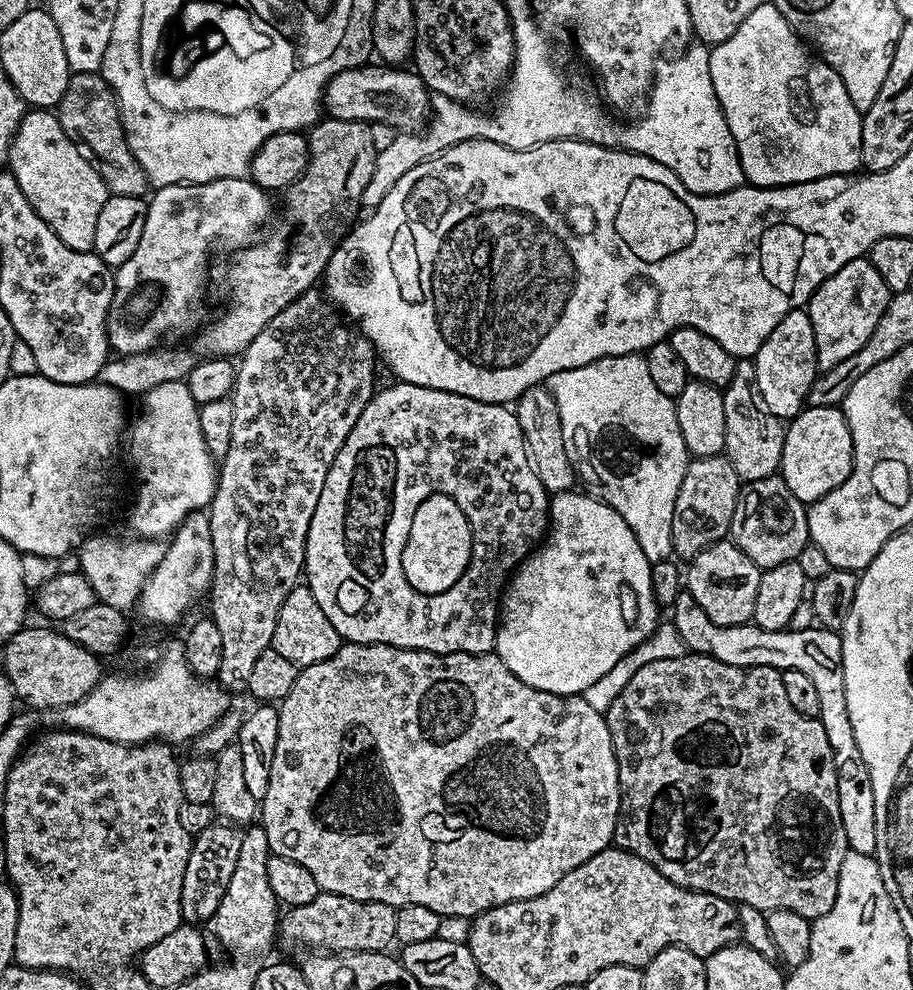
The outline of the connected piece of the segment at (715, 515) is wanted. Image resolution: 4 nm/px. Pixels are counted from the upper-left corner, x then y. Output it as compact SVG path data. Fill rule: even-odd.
M721 454L689 459L682 486L678 486L678 498L674 502L672 551L677 557L697 556L707 544L714 544L729 535L741 487L740 476L727 456Z

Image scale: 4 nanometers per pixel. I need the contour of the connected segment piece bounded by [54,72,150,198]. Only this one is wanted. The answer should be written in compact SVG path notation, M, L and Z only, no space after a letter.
M100 72L71 73L68 77L66 94L62 94L62 98L54 111L60 119L62 130L66 130L68 136L83 145L94 157L104 180L108 183L111 195L141 198L149 195L148 175L130 150L128 139L124 133L122 105L116 98L116 89L111 88L104 81Z

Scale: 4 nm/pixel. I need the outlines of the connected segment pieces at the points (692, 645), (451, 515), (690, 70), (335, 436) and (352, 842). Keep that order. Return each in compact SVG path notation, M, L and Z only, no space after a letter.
M681 590L670 606L670 623L678 630L685 649L697 656L712 656L726 666L770 666L793 668L808 675L818 689L819 720L826 726L826 738L830 738L830 750L834 754L834 766L838 774L838 810L842 810L842 830L846 830L849 849L858 854L875 856L878 846L878 826L874 822L874 786L870 782L870 770L854 742L854 726L850 726L850 710L846 710L846 690L842 670L842 642L839 631L813 626L793 632L762 630L755 622L738 626L718 626L706 618L706 610L694 602L687 590Z
M448 495L427 496L419 504L410 524L410 535L402 552L403 573L419 593L444 593L465 572L472 548L472 531L461 507Z
M532 32L517 35L512 68L503 89L504 97L502 92L500 105L489 116L458 100L436 98L430 104L430 119L419 134L396 134L394 128L380 121L369 125L377 154L374 174L370 174L366 190L362 190L360 207L364 210L376 208L394 182L414 170L414 166L445 152L450 146L461 144L463 140L489 140L519 152L551 140L585 140L604 148L634 151L639 156L662 162L662 166L674 170L677 178L693 190L741 187L745 179L740 155L730 134L730 126L720 115L720 103L712 95L705 53L697 52L700 48L694 42L688 50L685 56L657 63L654 87L646 100L648 117L641 124L624 125L615 124L608 117L609 109L595 91L587 92L582 85L571 84L564 77L563 70L552 61L542 37Z
M319 291L303 292L294 302L286 306L266 326L262 326L262 334L250 342L238 360L236 370L236 387L230 397L234 406L234 426L230 429L230 450L226 450L226 458L218 466L216 477L216 493L210 507L207 509L210 522L210 542L214 544L214 570L212 571L212 612L210 619L218 626L222 633L222 666L217 670L215 679L221 688L229 694L247 693L252 677L252 668L257 658L267 648L271 648L274 638L274 626L278 622L278 610L282 602L301 583L304 570L304 551L306 550L306 534L310 530L310 518L314 518L314 506L318 506L318 497L322 494L322 486L326 482L326 474L350 430L354 430L354 422L362 414L362 410L370 403L374 395L376 384L376 364L378 353L371 342L364 337L363 332L355 327L347 328L345 317Z
M345 643L330 658L300 668L300 673L290 690L290 694L285 700L279 701L278 711L280 714L278 742L274 746L274 762L270 766L270 786L266 786L266 794L258 804L258 824L266 834L269 853L282 858L290 858L294 862L298 862L298 866L306 866L306 870L310 870L310 874L314 874L314 879L317 880L321 892L338 894L362 902L382 902L394 909L407 904L417 904L434 910L440 917L460 915L475 918L494 906L502 906L519 900L533 900L546 894L546 890L550 890L563 876L570 874L570 870L582 866L582 862L594 858L594 854L598 854L613 843L612 835L620 813L620 779L618 778L618 762L614 754L605 713L594 710L594 706L590 706L590 702L586 702L583 695L559 696L558 694L550 694L546 690L526 686L526 682L522 682L522 678L515 676L495 654L475 656L465 652L451 652L445 656L439 656L436 652L419 652L413 648L392 648L389 644Z

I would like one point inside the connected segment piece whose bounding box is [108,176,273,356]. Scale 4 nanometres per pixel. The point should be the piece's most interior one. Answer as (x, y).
(159, 291)

